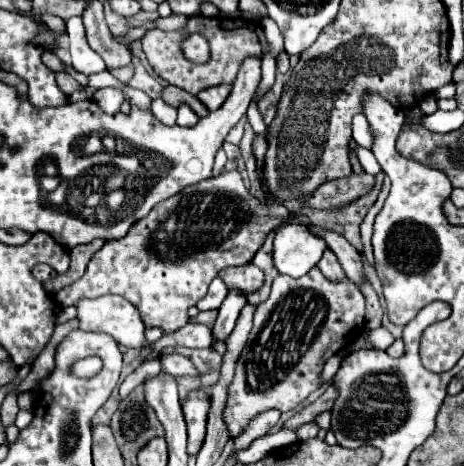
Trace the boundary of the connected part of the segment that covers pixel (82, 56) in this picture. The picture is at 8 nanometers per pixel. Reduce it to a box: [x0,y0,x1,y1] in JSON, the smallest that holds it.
[66,16,106,74]

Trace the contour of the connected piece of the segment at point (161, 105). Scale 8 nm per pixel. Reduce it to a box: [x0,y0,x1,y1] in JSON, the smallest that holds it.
[152,100,176,126]

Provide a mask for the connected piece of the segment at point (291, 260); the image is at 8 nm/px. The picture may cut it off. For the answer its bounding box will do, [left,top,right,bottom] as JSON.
[272,224,326,278]

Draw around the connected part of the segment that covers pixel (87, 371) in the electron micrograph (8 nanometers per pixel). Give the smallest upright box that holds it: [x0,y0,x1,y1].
[70,356,102,378]

